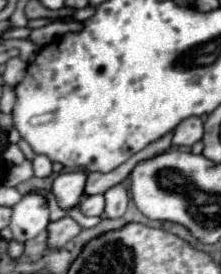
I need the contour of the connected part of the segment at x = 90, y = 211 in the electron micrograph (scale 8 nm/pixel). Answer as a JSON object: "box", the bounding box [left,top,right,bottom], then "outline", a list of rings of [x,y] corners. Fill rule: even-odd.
{"box":[81,195,105,217],"outline":[[[89,195],[83,203],[81,203],[81,213],[87,217],[101,217],[103,209],[105,209],[105,199],[103,195]]]}

